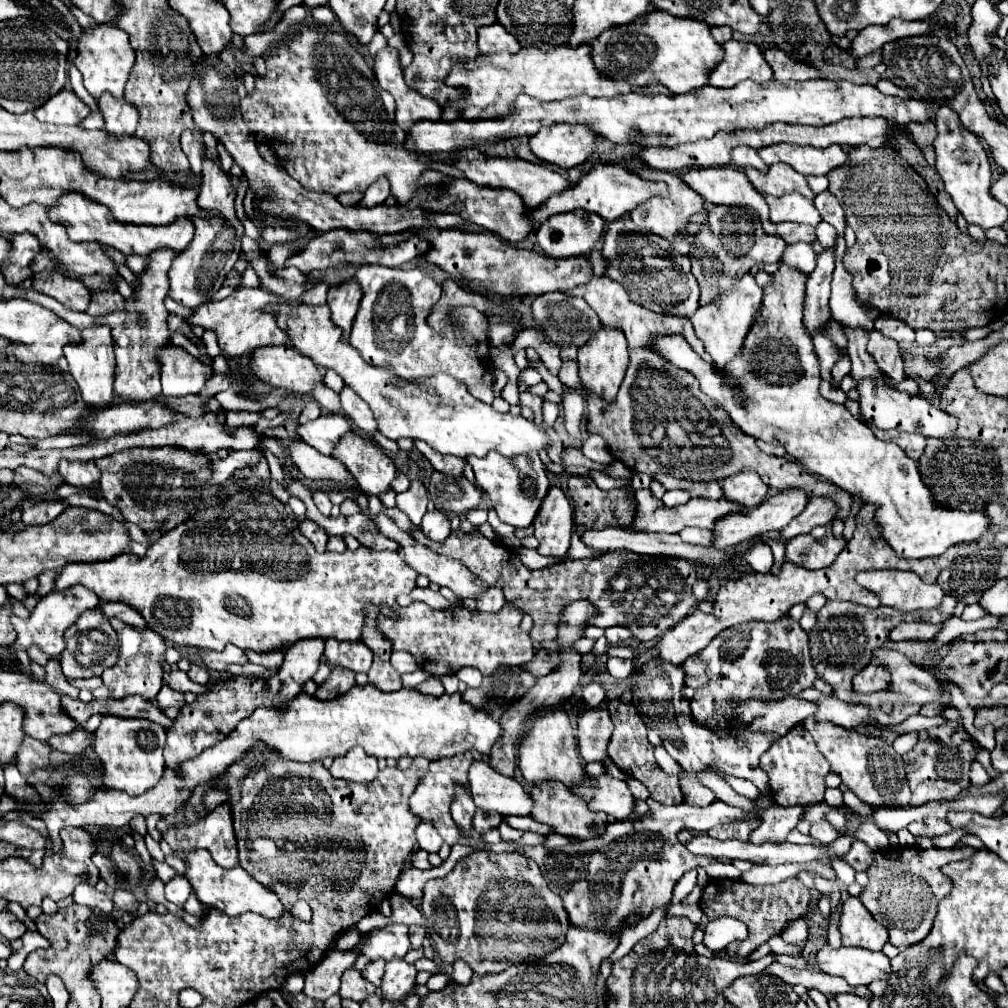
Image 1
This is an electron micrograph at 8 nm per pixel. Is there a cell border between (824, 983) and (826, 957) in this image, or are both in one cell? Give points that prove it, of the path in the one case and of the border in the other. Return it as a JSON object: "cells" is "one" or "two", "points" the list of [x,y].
{"cells":"two","points":[[821,972],[824,972],[825,974],[830,974],[831,976],[844,978],[851,986],[854,987],[862,985],[867,986]]}

